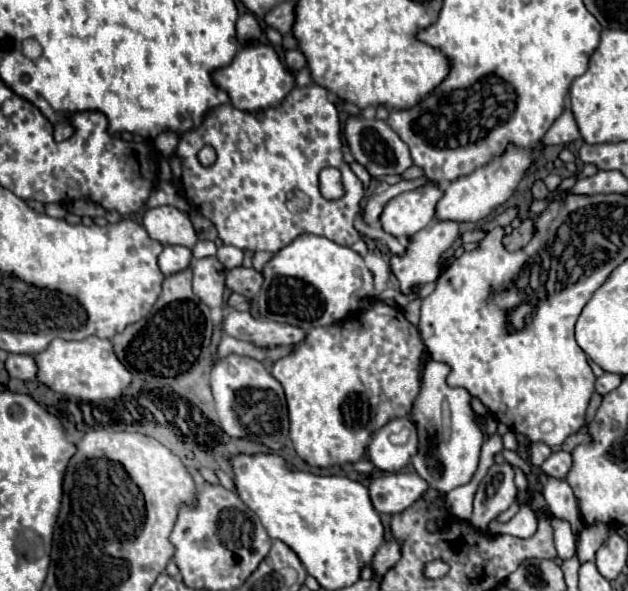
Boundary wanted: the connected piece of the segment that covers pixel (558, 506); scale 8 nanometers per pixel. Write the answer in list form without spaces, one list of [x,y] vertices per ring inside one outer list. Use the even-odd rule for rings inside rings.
[[[548,477],[546,485],[542,489],[542,495],[546,499],[546,505],[548,505],[550,513],[556,519],[568,521],[570,527],[572,527],[572,533],[580,535],[580,531],[584,529],[584,525],[580,523],[578,507],[576,507],[576,497],[574,497],[570,485],[566,481],[558,481],[554,477]]]

